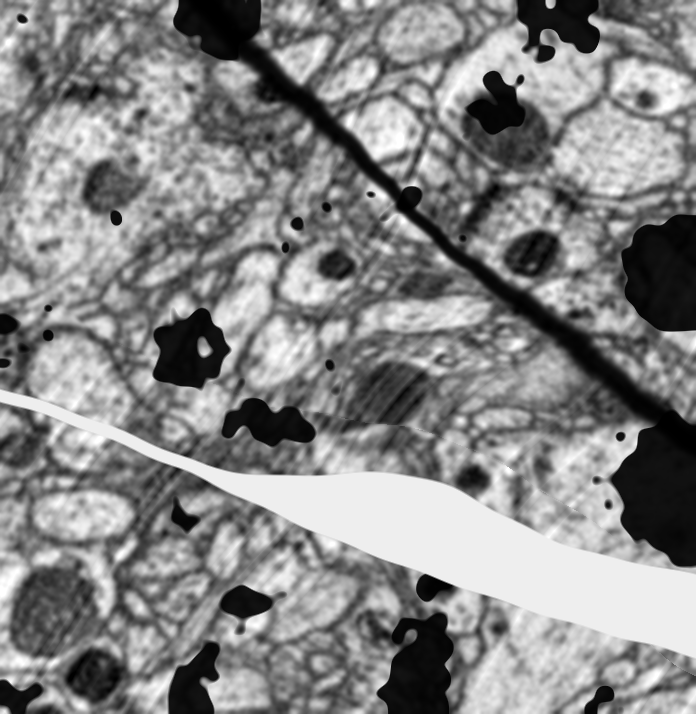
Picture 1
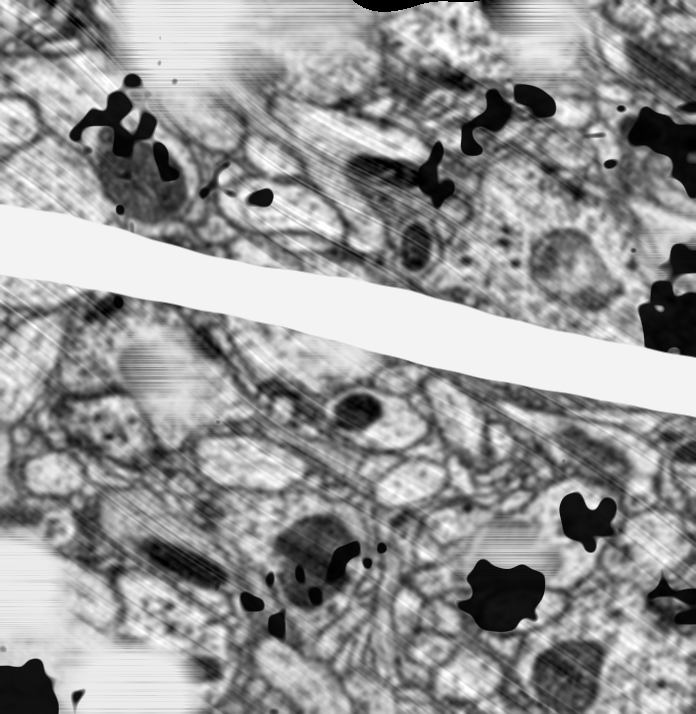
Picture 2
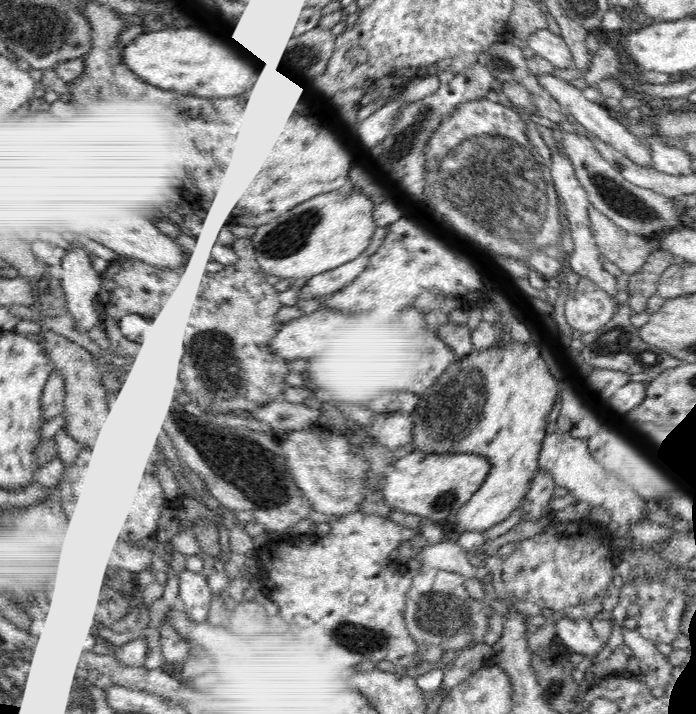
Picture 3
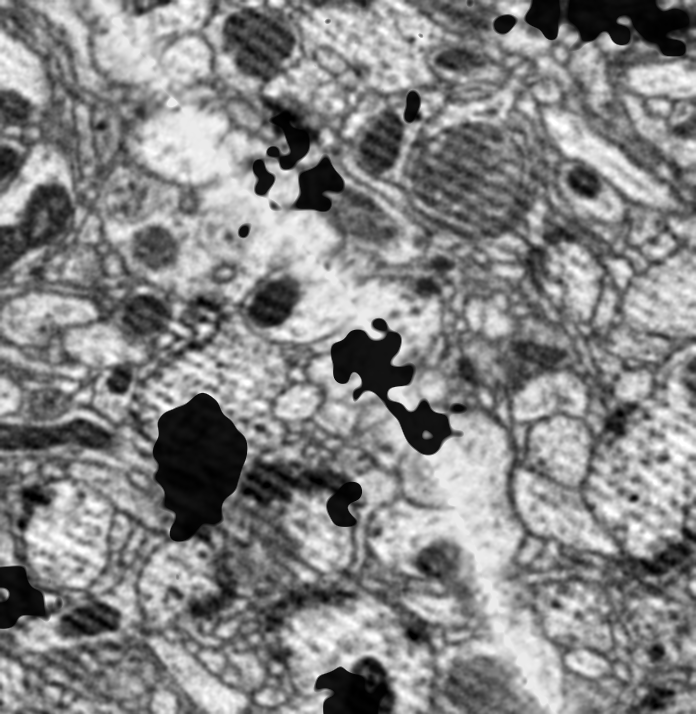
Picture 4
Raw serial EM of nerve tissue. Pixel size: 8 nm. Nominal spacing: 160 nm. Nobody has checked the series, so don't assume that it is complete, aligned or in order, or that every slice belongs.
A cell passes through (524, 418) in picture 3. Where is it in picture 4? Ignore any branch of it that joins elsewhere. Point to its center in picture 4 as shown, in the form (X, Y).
(463, 457)

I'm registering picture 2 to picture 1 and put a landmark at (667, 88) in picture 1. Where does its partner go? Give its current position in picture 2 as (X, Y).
(1, 122)

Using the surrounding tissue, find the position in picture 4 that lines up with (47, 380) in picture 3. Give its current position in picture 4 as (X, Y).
(124, 511)

